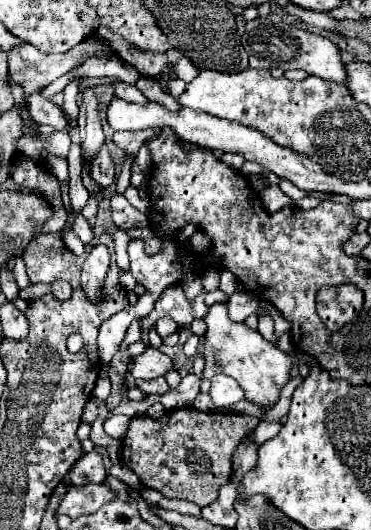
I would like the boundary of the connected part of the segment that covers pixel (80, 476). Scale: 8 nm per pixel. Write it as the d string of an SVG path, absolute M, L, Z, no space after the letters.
M97 451L83 453L77 459L77 463L73 465L69 477L71 477L71 485L75 485L75 487L83 487L89 483L103 483L107 473L105 473L101 455Z

